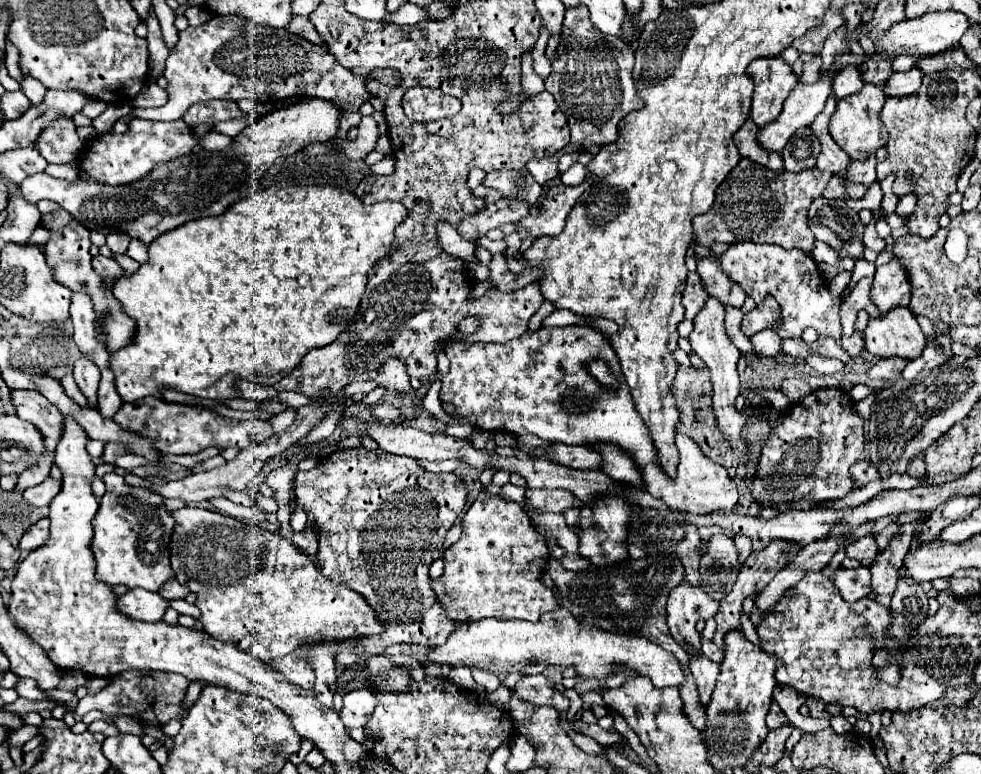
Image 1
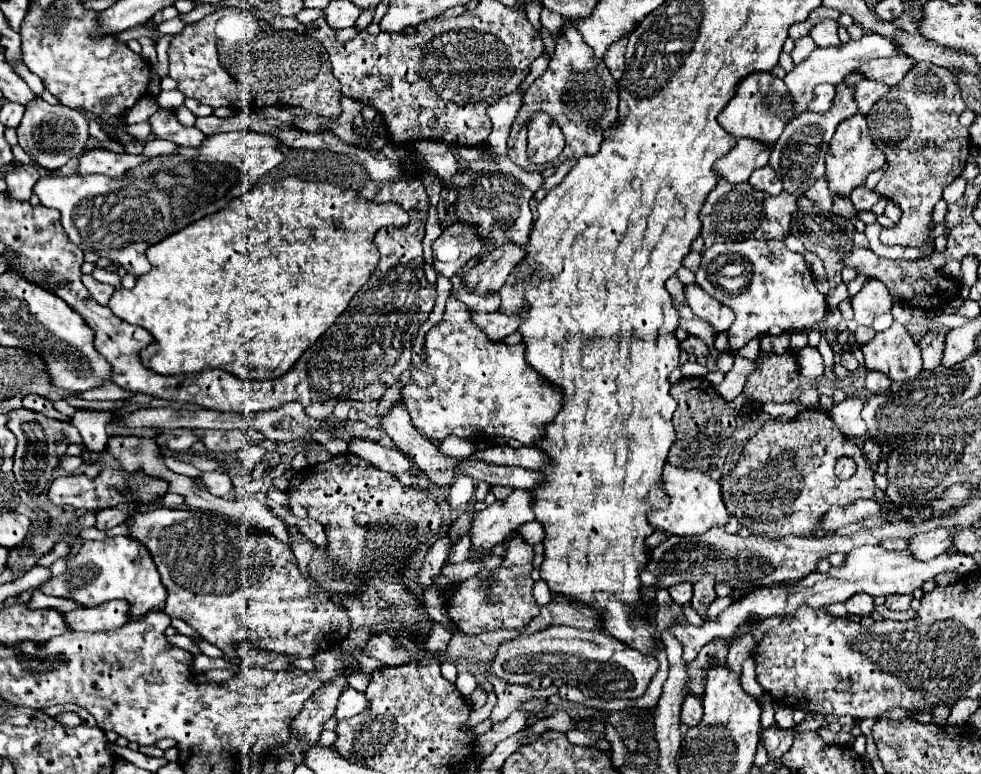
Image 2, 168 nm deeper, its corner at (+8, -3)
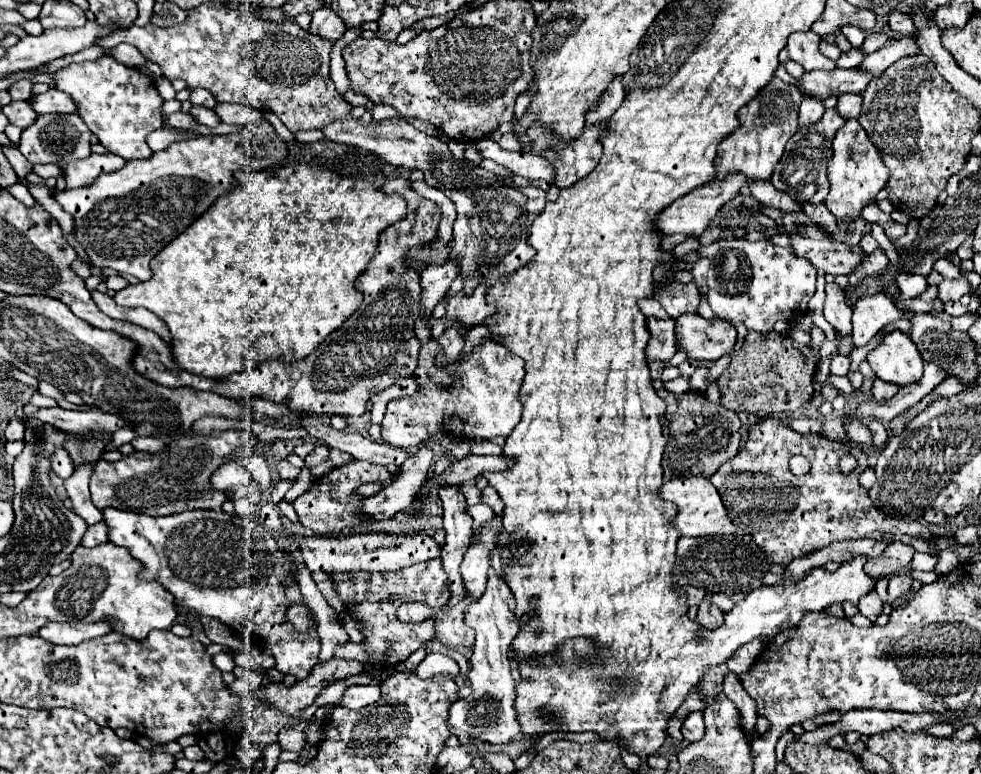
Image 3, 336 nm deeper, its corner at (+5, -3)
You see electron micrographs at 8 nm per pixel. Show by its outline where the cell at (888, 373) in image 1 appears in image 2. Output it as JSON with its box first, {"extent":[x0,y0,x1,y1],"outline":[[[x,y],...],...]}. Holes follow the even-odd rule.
{"extent":[865,371,891,393],"outline":[[[867,371],[865,377],[865,387],[873,393],[883,393],[887,391],[887,387],[891,385],[891,379],[885,373],[877,373],[877,371]]]}

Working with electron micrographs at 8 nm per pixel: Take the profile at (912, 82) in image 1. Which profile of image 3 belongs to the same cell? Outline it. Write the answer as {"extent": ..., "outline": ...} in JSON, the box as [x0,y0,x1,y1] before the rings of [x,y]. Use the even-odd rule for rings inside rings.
{"extent":[836,93,860,119],"outline":[[[842,93],[842,95],[838,95],[836,111],[840,113],[840,117],[856,119],[858,113],[860,113],[860,95],[854,95],[854,93]]]}

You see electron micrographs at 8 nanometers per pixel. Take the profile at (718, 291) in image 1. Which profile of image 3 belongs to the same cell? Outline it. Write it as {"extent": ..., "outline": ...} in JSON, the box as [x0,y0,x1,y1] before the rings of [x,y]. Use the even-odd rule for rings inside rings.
{"extent":[676,315,736,361],"outline":[[[682,315],[676,321],[676,347],[692,361],[718,361],[734,351],[736,329],[726,321]]]}

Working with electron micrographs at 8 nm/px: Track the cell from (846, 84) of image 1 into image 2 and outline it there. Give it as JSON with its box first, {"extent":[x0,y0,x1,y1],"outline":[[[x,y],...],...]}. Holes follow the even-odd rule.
{"extent":[811,83,835,113],"outline":[[[829,83],[817,85],[817,87],[815,87],[815,97],[813,97],[813,101],[811,101],[811,111],[823,113],[823,111],[831,109],[833,99],[835,99],[835,87],[833,87],[833,85],[829,85]]]}

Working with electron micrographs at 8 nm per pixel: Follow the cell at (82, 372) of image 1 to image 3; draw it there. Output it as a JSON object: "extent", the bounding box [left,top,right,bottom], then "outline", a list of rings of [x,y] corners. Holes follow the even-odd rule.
{"extent":[64,469,102,525],"outline":[[[78,469],[78,473],[74,473],[72,477],[68,477],[64,481],[64,487],[68,491],[68,497],[72,501],[72,509],[88,523],[88,525],[96,525],[98,521],[102,521],[102,511],[96,509],[90,501],[90,491],[88,491],[88,481],[90,481],[92,469]]]}

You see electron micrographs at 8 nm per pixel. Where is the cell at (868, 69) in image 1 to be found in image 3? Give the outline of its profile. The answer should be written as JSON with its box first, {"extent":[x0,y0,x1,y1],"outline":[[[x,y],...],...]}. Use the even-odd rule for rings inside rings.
{"extent":[770,109,846,205],"outline":[[[828,109],[824,113],[824,117],[810,129],[798,129],[794,133],[794,137],[788,141],[786,153],[782,155],[782,161],[776,165],[776,169],[772,173],[772,179],[770,179],[772,185],[784,193],[790,193],[790,197],[794,197],[794,201],[798,201],[800,205],[822,203],[828,195],[826,167],[832,157],[832,137],[834,137],[836,129],[842,127],[842,123],[846,123],[846,121],[842,117],[838,117],[836,109]]]}

